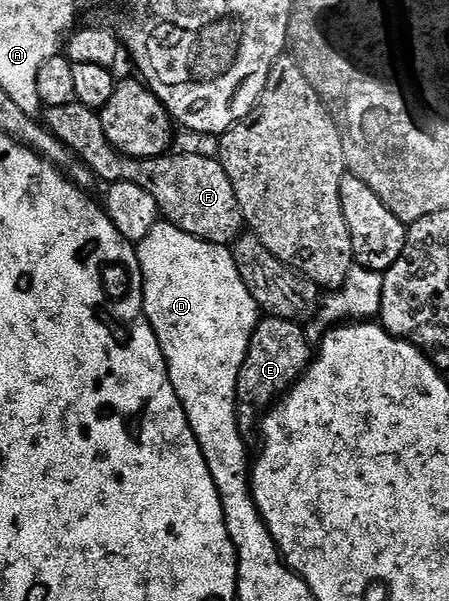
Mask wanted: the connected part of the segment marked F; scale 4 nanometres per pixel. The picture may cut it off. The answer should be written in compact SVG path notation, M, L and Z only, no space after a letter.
M77 101L66 105L44 107L42 122L50 133L54 133L54 137L58 137L58 141L62 141L62 145L69 147L72 154L78 156L91 169L97 180L105 179L105 184L108 185L129 183L130 185L138 185L138 189L146 189L146 193L150 193L150 197L154 197L161 216L167 222L173 223L178 229L182 229L199 239L205 239L207 243L221 245L235 244L236 240L245 234L244 214L238 205L234 185L230 185L230 177L219 158L212 156L211 159L208 155L172 155L173 153L165 153L159 155L156 159L135 159L129 155L123 155L121 151L114 149L114 145L110 145L110 141L102 129L99 110L92 110Z

